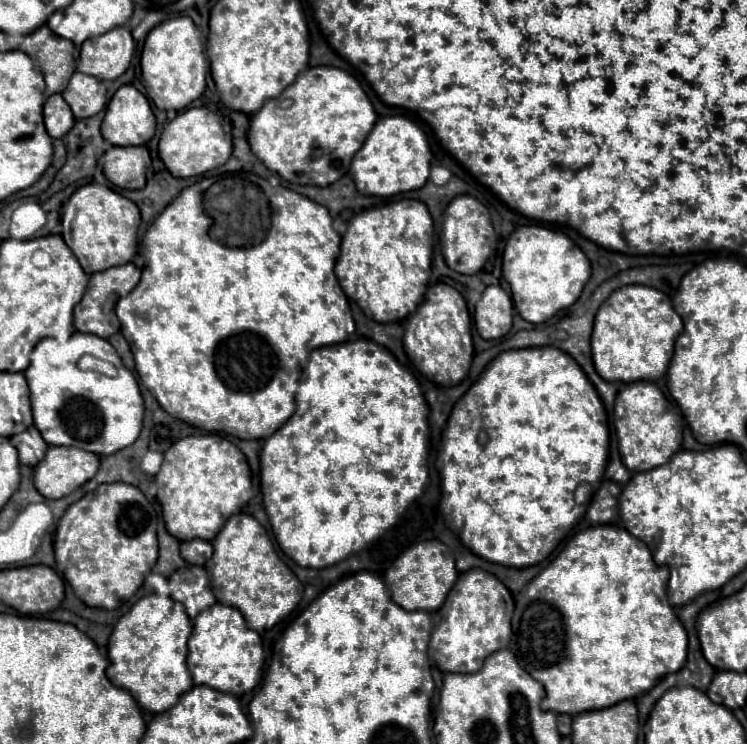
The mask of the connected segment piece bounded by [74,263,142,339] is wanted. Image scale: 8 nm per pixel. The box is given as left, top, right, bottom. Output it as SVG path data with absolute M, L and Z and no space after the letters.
M126 263L126 265L120 265L120 267L112 267L112 269L90 275L90 283L86 287L86 293L84 293L82 301L80 301L82 309L74 309L74 327L80 333L92 333L92 335L98 335L98 337L104 337L104 339L118 333L120 331L120 321L118 321L114 309L102 309L102 307L104 307L104 303L108 301L110 295L116 295L116 297L128 295L138 285L140 275L142 273L134 263Z

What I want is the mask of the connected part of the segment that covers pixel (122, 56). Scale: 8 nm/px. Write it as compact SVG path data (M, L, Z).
M114 27L112 31L84 41L77 60L77 71L92 75L100 81L118 79L130 65L134 41L128 27Z

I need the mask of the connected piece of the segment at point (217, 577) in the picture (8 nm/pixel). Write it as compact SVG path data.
M246 513L232 515L212 541L214 555L206 563L212 589L222 605L256 603L244 607L244 619L258 633L284 621L302 599L302 583L278 557L266 529Z

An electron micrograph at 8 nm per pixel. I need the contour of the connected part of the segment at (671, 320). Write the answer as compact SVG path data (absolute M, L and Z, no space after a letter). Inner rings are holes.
M646 285L616 289L598 309L592 333L592 359L606 381L656 381L668 371L676 337L684 325L666 293Z

